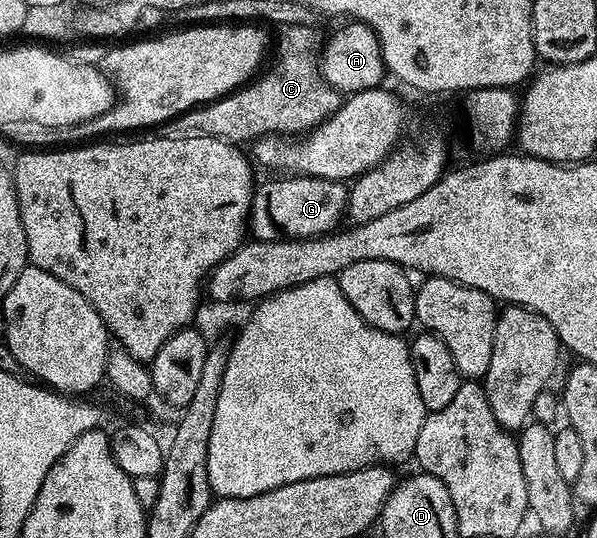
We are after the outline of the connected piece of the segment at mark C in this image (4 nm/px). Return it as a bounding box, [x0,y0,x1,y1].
[172,24,343,145]

